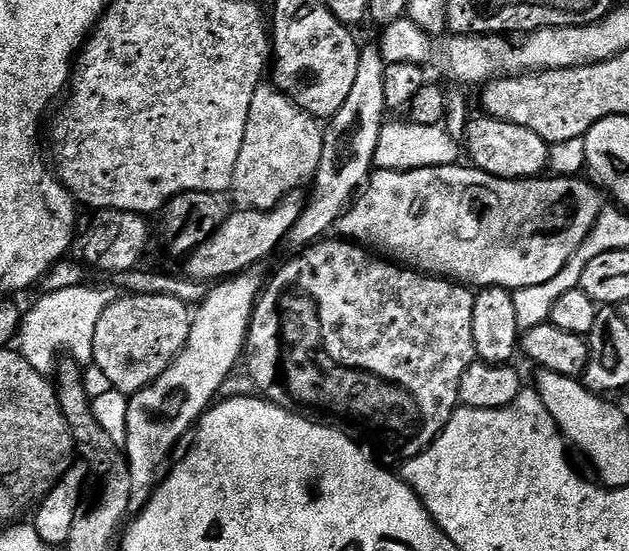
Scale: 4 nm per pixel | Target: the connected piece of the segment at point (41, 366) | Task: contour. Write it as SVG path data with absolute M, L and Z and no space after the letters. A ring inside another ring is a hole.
M82 284L61 291L49 291L42 295L31 306L31 311L22 315L22 325L18 330L17 349L24 360L33 364L37 372L51 376L61 362L62 350L68 350L75 362L90 363L93 359L93 332L97 332L97 320L101 312L109 308L113 300L110 289L94 290L90 284Z

